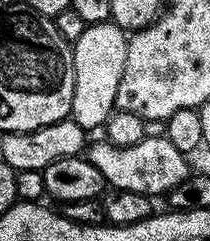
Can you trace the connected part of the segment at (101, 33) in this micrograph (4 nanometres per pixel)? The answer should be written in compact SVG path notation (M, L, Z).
M106 22L85 27L77 40L72 41L75 94L71 119L86 130L100 129L113 115L119 90L119 78L127 58L127 33L118 24Z

